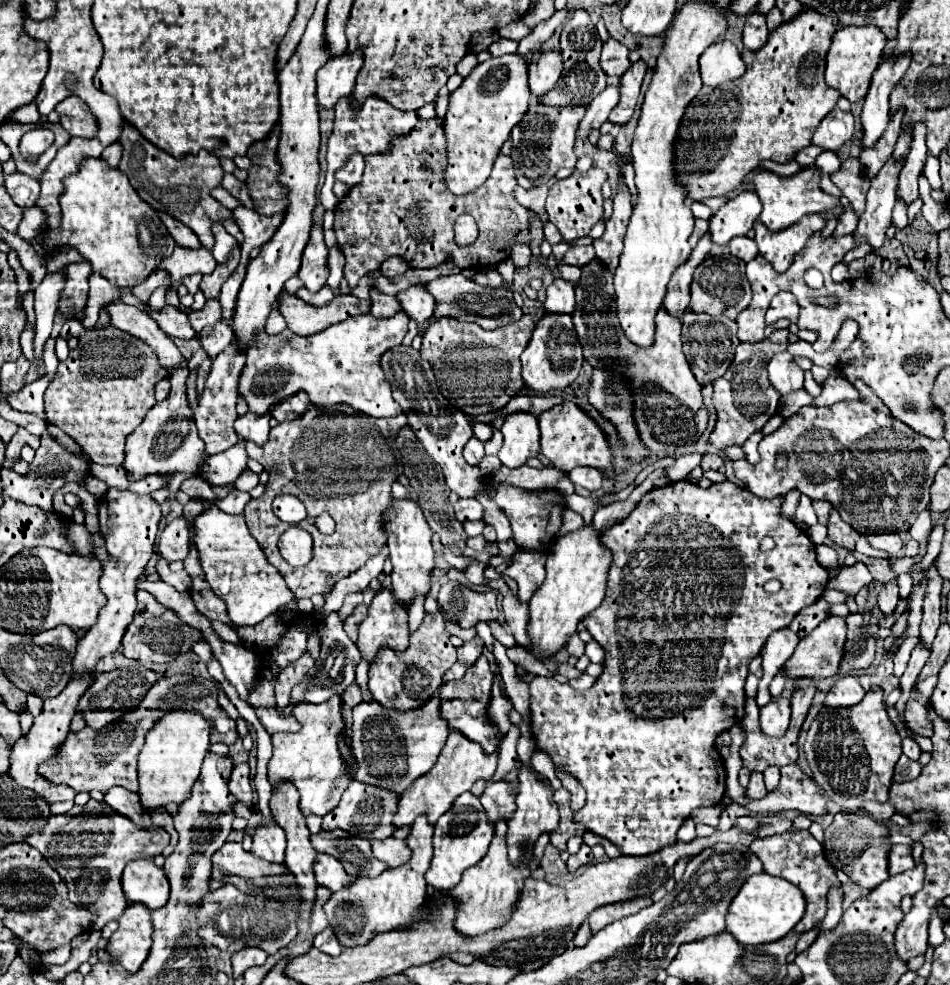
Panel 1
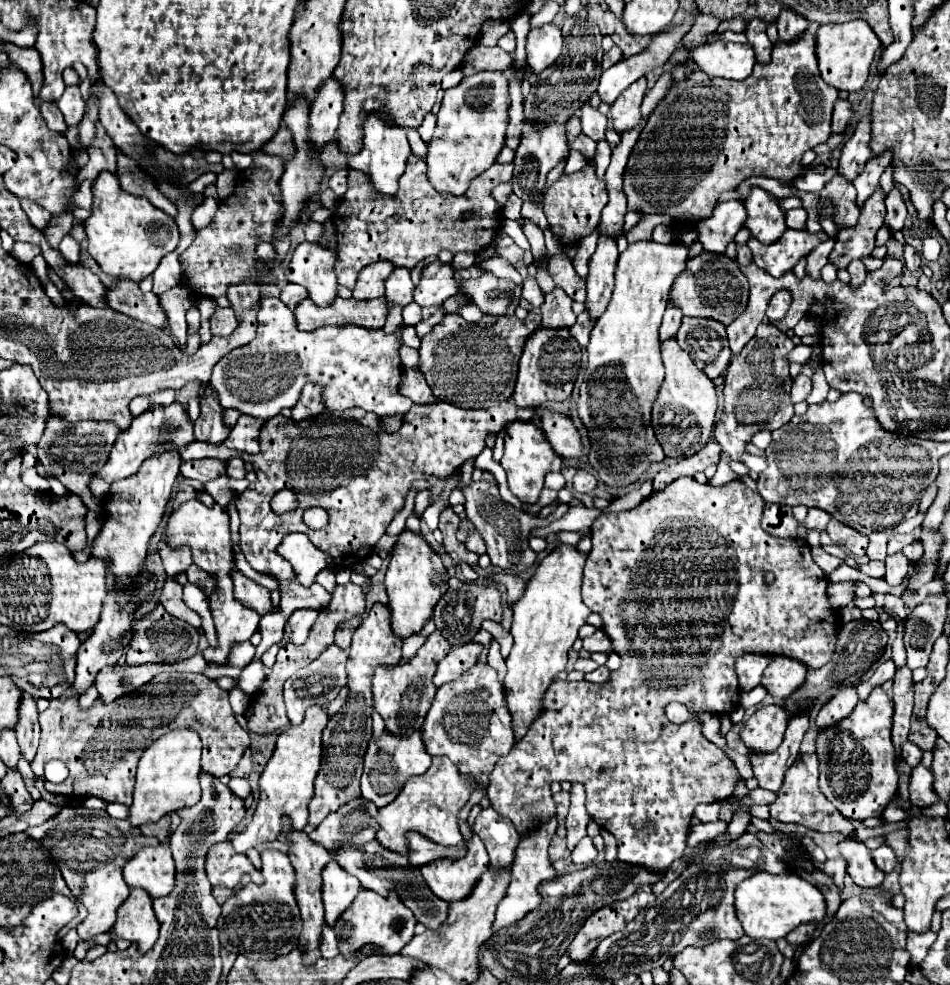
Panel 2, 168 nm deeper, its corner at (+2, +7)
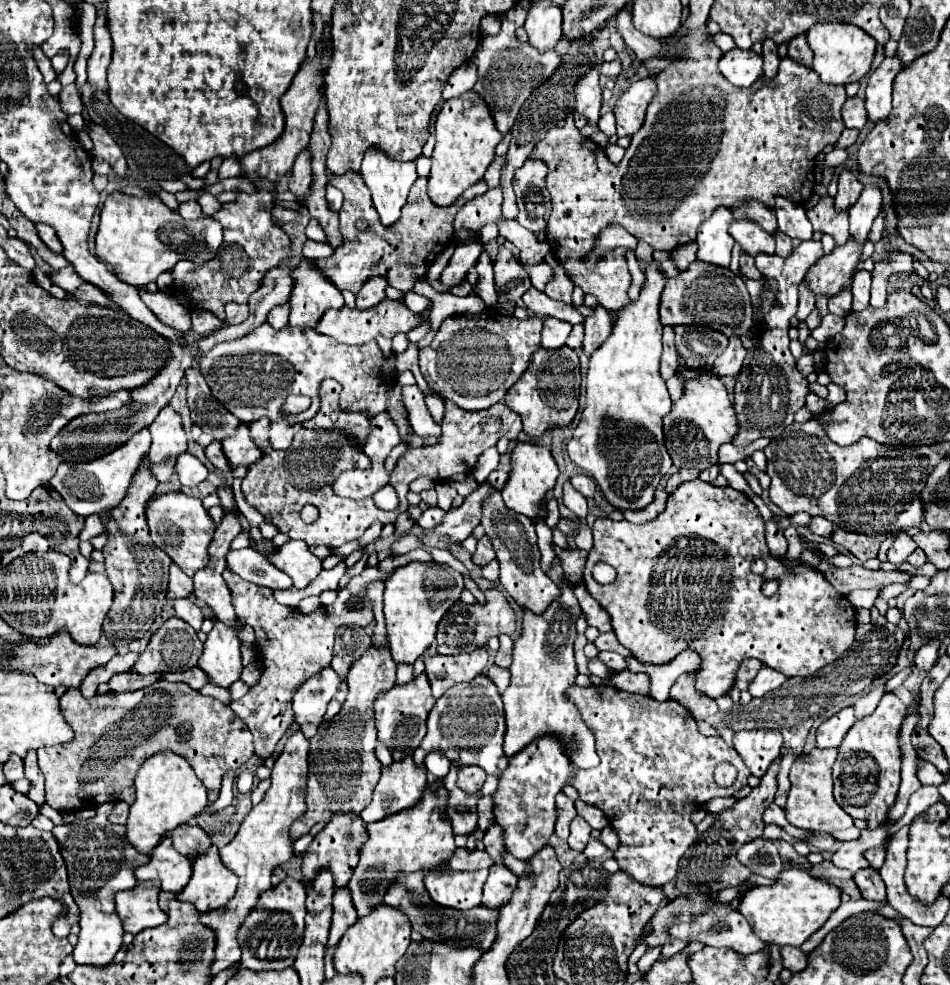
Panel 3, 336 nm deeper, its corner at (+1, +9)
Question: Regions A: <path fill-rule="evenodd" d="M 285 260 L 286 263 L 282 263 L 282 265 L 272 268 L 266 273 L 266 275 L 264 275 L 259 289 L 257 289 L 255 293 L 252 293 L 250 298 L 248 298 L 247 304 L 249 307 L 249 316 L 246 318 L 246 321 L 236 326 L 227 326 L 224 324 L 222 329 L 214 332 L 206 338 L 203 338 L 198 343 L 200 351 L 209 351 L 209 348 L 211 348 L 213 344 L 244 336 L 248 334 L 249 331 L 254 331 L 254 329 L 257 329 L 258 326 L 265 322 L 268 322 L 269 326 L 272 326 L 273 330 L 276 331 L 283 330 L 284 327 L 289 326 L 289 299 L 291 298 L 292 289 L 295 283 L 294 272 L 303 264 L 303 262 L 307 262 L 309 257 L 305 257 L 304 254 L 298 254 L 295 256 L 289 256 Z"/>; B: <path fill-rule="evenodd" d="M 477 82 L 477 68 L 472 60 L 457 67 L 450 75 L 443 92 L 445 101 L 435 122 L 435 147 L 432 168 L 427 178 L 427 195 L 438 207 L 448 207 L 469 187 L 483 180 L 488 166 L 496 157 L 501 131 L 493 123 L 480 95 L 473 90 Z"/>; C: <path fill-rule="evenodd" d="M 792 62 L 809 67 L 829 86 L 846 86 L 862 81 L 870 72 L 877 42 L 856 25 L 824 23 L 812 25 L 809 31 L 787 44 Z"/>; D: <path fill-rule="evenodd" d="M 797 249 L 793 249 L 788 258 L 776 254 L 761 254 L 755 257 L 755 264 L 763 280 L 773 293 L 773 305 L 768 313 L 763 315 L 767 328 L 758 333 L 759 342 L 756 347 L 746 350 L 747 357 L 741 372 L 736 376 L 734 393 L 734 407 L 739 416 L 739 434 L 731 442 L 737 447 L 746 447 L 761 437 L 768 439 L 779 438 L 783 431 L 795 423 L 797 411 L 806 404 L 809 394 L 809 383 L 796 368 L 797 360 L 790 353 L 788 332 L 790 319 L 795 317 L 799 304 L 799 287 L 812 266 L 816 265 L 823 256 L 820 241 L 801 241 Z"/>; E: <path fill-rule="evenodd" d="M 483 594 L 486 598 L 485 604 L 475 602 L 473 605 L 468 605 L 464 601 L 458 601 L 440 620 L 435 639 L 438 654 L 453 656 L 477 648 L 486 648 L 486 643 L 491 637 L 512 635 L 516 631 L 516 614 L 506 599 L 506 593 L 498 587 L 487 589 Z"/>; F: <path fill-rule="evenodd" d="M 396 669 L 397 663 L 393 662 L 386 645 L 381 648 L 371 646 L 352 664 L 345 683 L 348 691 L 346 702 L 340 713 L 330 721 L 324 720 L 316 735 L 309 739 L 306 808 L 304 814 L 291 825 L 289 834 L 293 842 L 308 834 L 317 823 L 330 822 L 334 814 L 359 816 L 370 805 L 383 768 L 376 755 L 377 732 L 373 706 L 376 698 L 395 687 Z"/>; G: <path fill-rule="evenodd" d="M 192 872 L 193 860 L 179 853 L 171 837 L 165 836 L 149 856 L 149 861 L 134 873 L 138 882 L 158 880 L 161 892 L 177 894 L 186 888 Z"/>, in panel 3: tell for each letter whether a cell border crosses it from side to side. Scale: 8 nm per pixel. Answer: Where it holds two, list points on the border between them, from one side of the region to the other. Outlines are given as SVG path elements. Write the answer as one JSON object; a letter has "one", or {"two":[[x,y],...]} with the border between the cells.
{"A":{"two":[[288,303],[274,306],[267,313],[266,321]]},"B":{"two":[[472,90],[470,89],[457,97],[449,98],[445,102]]},"C":{"two":[[805,34],[805,39],[812,52],[812,67]]},"D":"one","E":"one","F":"one","G":"one"}

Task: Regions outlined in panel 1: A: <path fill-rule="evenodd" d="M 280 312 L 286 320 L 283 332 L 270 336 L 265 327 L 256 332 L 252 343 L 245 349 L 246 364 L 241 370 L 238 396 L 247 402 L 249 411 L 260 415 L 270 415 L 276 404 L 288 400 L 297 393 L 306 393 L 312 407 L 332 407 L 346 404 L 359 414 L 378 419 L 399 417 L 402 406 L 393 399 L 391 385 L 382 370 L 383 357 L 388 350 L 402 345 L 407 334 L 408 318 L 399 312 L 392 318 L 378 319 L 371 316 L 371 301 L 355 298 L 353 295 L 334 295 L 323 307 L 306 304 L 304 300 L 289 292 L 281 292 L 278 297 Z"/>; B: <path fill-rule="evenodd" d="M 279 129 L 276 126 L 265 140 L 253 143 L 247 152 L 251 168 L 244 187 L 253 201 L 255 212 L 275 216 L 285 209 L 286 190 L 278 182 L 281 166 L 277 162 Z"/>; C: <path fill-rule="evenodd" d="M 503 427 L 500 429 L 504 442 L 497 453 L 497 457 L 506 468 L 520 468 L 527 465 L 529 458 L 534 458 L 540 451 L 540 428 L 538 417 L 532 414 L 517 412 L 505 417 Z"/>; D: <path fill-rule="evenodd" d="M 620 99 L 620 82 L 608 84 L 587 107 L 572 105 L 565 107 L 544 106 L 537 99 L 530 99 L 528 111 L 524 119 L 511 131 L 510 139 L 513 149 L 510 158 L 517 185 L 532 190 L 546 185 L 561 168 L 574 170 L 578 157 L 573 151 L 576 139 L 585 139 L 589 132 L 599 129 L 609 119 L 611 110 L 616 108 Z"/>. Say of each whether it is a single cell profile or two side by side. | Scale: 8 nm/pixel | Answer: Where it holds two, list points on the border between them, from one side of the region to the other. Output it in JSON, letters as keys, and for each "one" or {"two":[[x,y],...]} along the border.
{"A":{"two":[[369,314],[354,315],[310,335],[299,335],[288,327],[286,328]]},"B":"one","C":"one","D":{"two":[[586,107],[582,120],[577,125],[576,138]]}}

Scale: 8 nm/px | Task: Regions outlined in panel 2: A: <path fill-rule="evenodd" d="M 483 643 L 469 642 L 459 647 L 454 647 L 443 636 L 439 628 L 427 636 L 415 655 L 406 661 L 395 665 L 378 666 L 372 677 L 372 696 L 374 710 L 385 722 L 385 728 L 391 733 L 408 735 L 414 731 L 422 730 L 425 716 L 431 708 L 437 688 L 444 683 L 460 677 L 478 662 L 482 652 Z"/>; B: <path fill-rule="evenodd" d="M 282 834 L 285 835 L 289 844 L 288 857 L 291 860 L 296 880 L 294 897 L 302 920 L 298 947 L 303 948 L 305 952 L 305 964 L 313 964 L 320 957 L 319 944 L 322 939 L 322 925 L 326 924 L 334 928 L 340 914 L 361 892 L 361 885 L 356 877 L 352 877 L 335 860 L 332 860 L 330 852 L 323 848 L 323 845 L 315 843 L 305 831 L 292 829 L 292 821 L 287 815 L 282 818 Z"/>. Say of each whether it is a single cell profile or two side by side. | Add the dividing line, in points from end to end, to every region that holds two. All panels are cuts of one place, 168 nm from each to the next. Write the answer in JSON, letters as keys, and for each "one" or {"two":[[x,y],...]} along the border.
{"A":{"two":[[453,646],[437,664],[432,676],[432,682],[437,687]]},"B":{"two":[[332,860],[321,869],[319,874],[321,878],[319,891],[321,893],[325,923]]}}

